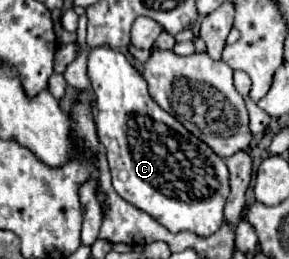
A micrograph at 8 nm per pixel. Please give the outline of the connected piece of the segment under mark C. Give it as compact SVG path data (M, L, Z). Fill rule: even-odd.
M106 45L88 53L88 77L96 95L96 127L98 139L106 147L106 157L112 173L112 185L116 193L146 211L170 233L192 231L200 237L208 237L224 223L224 203L230 193L228 167L204 141L194 137L176 117L166 113L148 93L144 77L130 65L126 55Z

